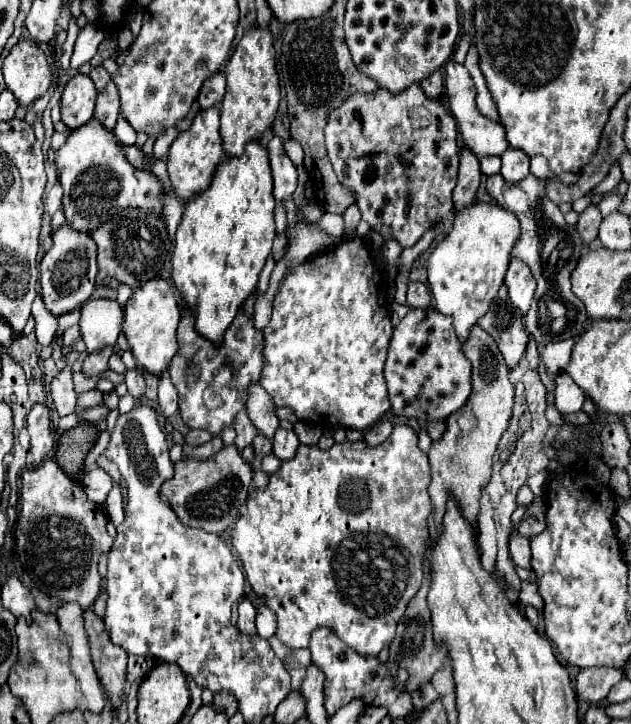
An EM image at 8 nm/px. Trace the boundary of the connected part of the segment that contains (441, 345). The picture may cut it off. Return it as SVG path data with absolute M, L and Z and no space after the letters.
M410 308L410 312L402 318L402 322L394 328L394 336L390 340L388 348L388 360L384 368L386 384L388 384L388 396L392 402L392 410L398 416L416 418L420 424L426 420L444 420L452 412L464 406L472 392L472 366L470 360L464 356L462 344L452 328L452 318L440 314L436 308Z

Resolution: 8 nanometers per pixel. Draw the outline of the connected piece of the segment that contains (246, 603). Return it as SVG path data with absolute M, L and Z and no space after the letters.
M248 598L240 600L240 606L238 606L238 628L240 628L240 632L256 634L254 618L256 618L256 606Z

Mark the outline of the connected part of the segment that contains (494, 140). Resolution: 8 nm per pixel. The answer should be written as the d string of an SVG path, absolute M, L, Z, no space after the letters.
M448 60L448 64L444 66L446 70L446 96L448 96L448 106L456 118L456 122L460 124L460 132L462 138L474 156L484 158L484 156L500 156L506 148L508 148L508 140L504 134L504 126L500 122L492 122L486 116L480 114L480 110L476 108L476 88L472 84L472 78L468 76L468 70L454 62Z

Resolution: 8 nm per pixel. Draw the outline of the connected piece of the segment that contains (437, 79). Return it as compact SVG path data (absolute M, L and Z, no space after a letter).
M436 70L432 76L424 78L424 80L420 82L420 86L422 86L422 90L426 92L426 96L430 96L430 98L438 98L438 96L442 94L442 86L444 86L442 72Z

